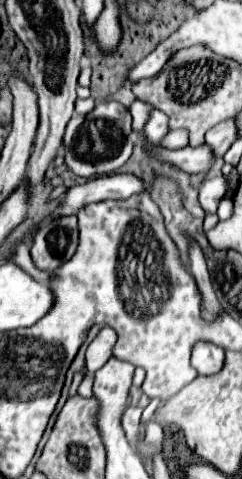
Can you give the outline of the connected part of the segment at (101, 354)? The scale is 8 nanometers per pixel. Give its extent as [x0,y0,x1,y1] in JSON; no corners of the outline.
[86,327,116,373]

